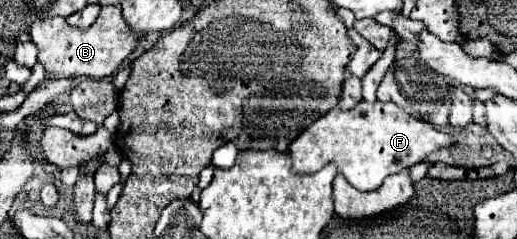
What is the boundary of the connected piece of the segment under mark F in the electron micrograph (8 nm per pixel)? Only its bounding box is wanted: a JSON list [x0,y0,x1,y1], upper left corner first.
[288,100,456,190]

